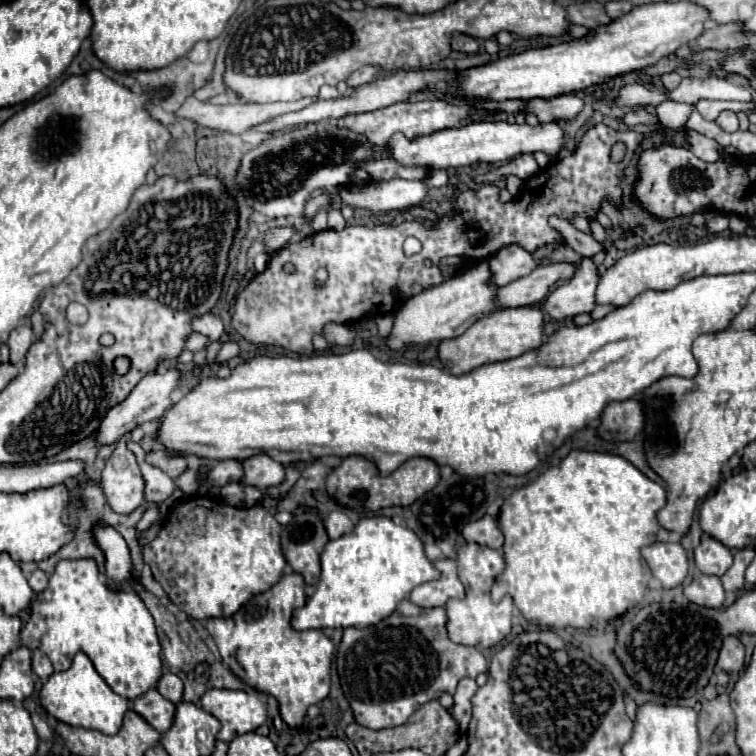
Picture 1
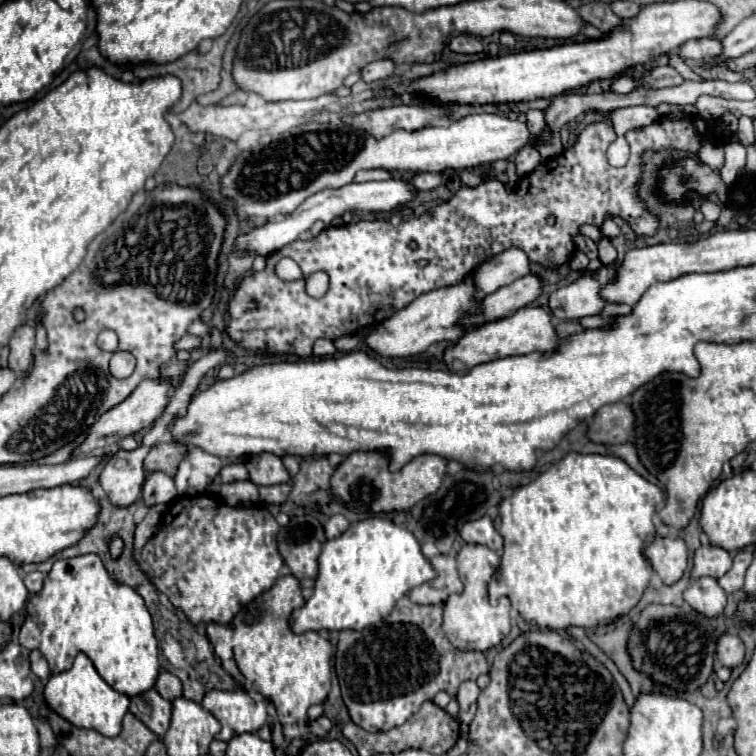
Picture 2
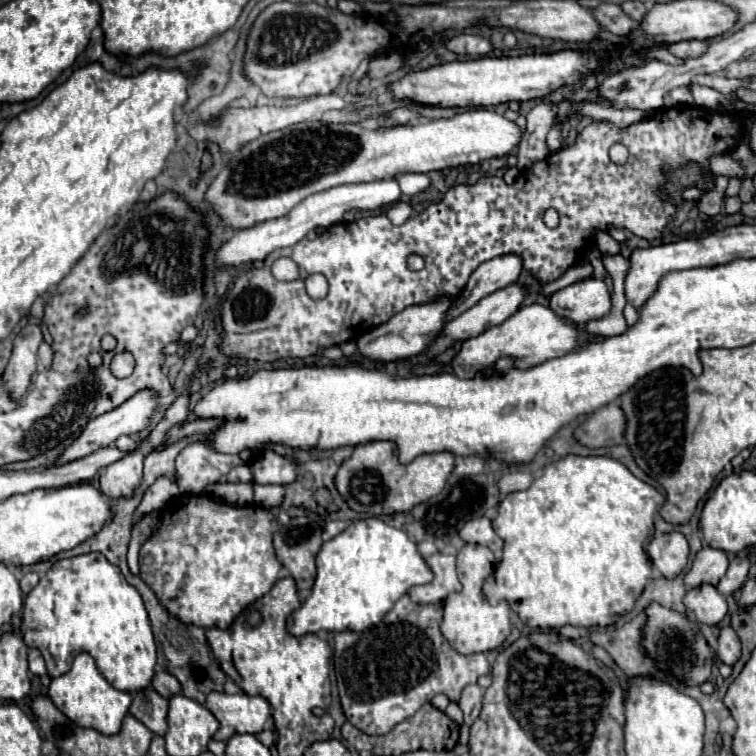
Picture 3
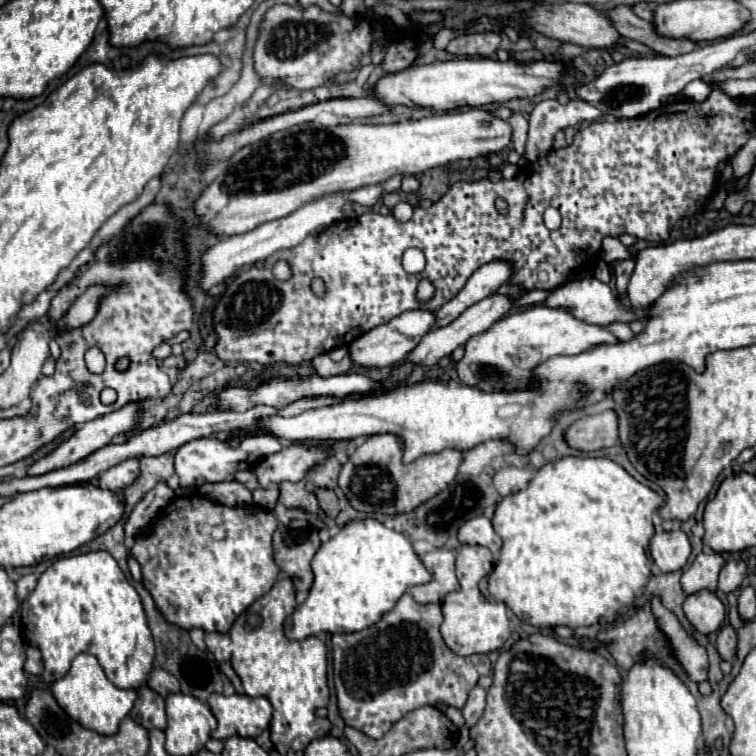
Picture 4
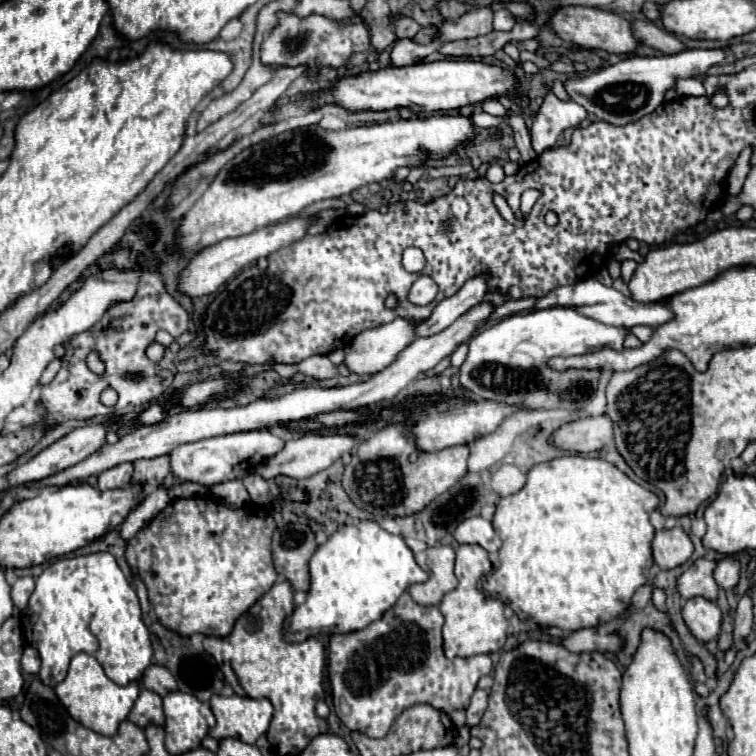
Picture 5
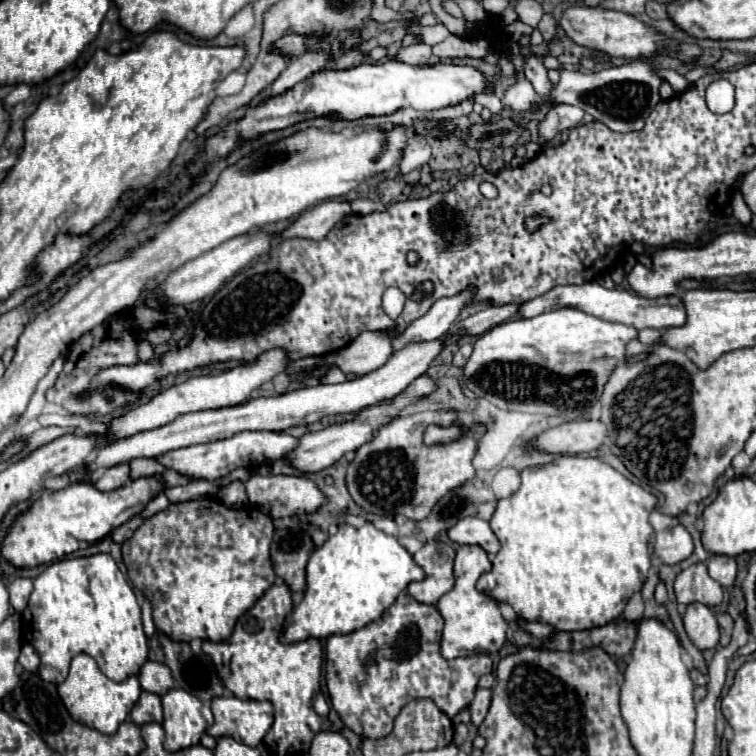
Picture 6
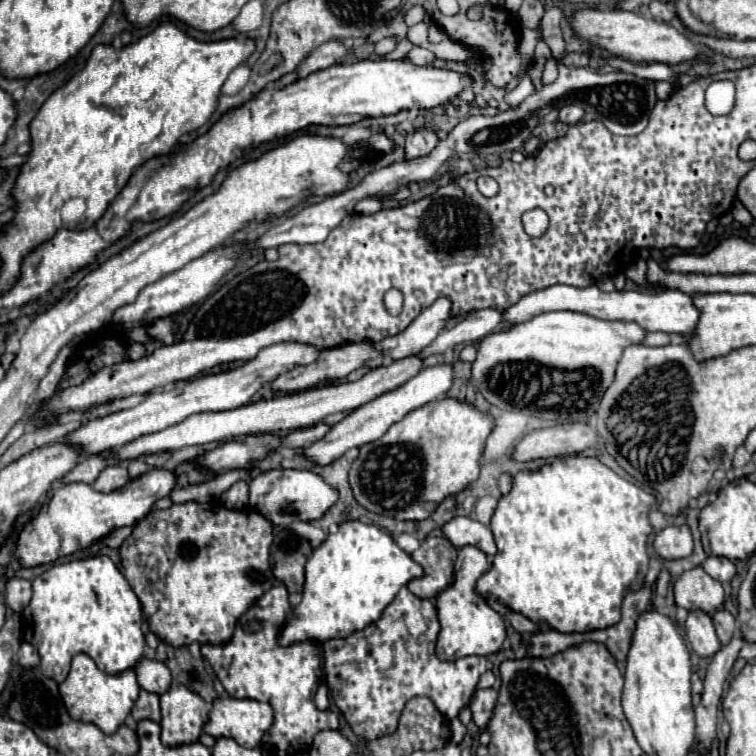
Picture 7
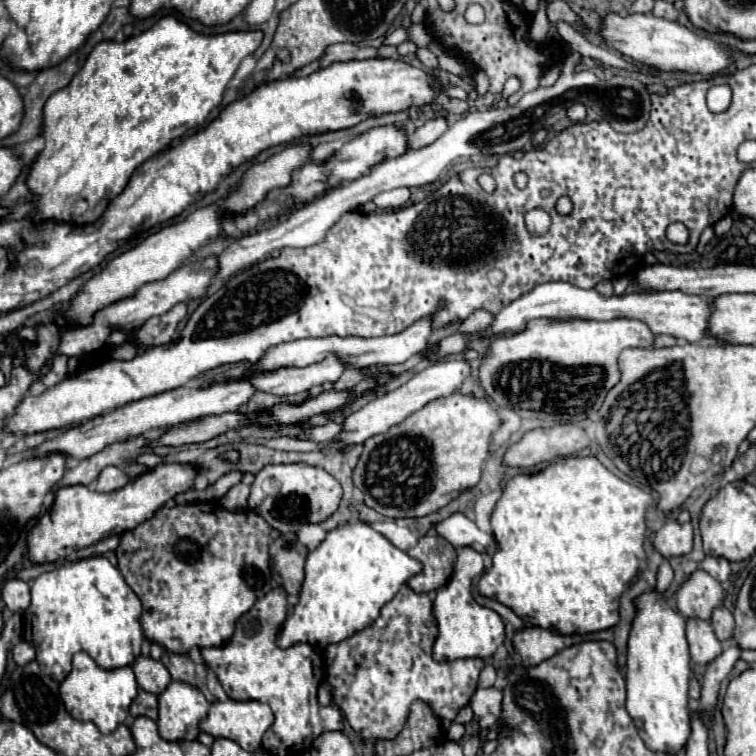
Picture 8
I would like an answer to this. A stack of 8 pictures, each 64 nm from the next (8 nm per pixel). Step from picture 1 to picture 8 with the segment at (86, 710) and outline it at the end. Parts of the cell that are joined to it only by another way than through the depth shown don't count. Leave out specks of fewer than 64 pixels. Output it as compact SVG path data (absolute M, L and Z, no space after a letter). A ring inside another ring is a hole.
M78 652L74 656L72 672L60 684L60 698L68 708L70 716L74 720L94 722L104 734L116 730L116 726L120 726L126 720L128 708L136 698L136 694L138 694L138 684L130 666L104 670L86 652Z

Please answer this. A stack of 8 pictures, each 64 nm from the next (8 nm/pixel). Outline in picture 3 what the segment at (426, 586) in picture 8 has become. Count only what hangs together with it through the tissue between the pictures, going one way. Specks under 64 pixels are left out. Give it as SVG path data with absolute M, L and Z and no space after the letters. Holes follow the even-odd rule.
M432 554L426 558L426 564L434 572L434 580L424 586L410 588L410 598L416 604L430 604L430 602L442 602L448 594L460 592L460 582L456 576L456 558L452 554Z

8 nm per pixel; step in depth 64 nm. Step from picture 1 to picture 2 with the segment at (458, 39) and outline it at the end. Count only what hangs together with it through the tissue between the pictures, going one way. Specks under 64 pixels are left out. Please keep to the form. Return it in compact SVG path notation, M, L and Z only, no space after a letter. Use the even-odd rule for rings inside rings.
M470 34L452 36L450 42L448 42L448 48L454 50L454 52L460 52L460 54L478 54L478 52L484 52L484 44L480 42L480 38L470 36Z

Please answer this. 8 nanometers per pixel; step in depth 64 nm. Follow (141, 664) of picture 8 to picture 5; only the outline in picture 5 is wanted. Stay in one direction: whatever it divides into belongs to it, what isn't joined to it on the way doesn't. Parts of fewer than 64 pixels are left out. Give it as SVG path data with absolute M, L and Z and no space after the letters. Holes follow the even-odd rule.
M160 664L148 666L148 668L144 670L140 682L142 682L142 686L144 686L146 690L152 690L152 692L156 692L156 694L160 694L160 696L166 696L168 692L176 690L176 680L174 680L174 676L170 674L170 670L168 670L166 666L160 666Z

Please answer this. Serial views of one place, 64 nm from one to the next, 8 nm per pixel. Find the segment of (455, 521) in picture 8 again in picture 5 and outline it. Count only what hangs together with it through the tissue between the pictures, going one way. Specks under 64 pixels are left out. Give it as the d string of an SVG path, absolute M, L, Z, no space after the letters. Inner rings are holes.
M480 516L468 518L456 526L456 532L452 534L458 544L478 544L490 554L500 550L500 538L494 532L492 524Z

